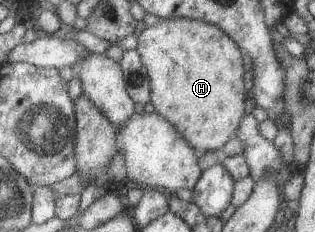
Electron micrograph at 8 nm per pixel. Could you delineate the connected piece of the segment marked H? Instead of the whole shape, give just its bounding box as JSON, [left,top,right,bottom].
[137,17,245,153]

